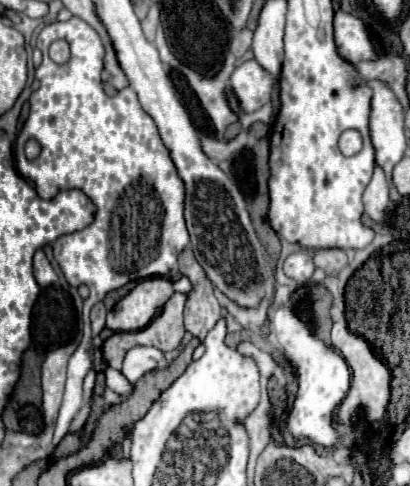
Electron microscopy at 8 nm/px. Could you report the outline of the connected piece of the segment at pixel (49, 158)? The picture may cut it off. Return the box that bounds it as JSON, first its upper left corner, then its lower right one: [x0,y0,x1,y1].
[16,16,188,446]

